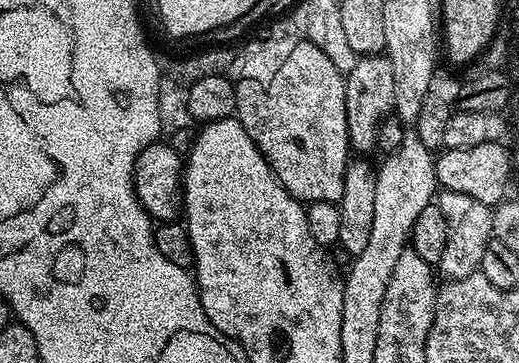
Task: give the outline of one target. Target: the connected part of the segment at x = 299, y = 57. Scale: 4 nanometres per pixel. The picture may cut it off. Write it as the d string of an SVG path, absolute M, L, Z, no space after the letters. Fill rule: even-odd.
M301 39L270 82L240 79L234 86L239 123L278 176L278 182L300 202L337 203L344 195L344 175L352 153L345 83L344 74L324 51Z

